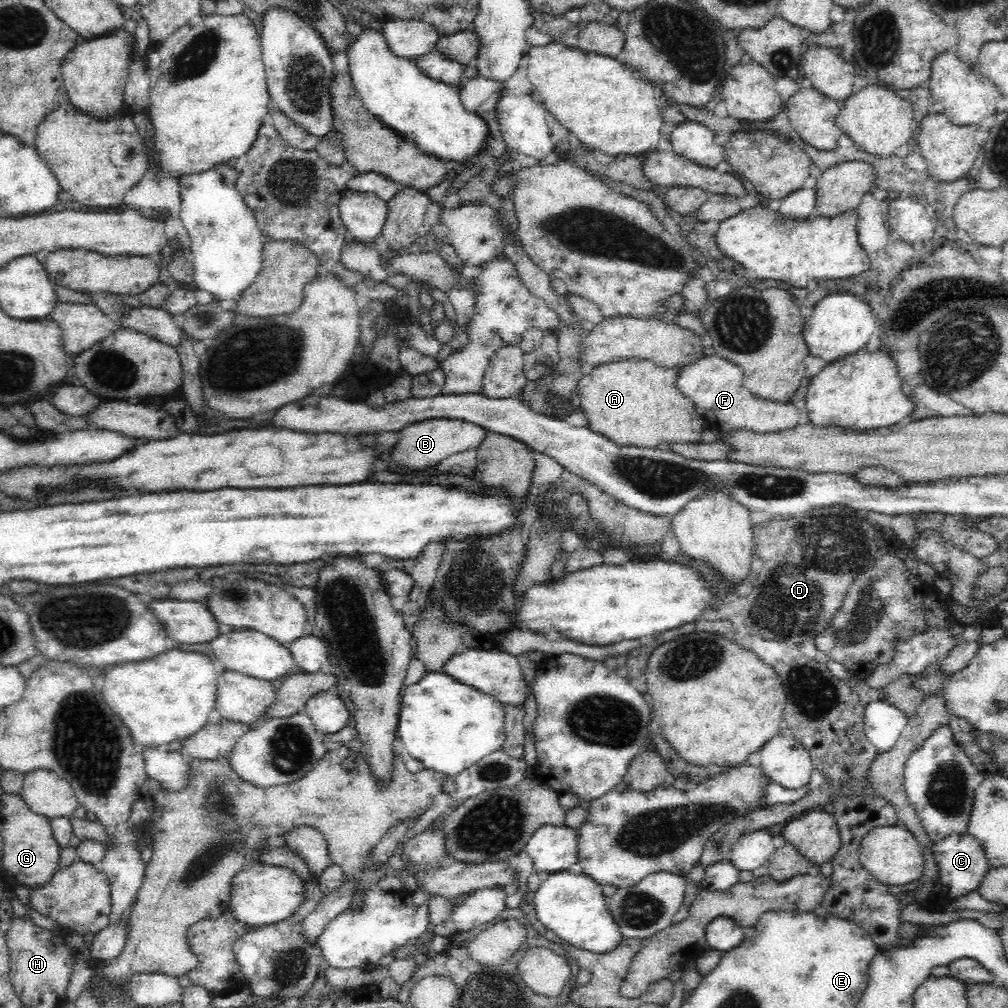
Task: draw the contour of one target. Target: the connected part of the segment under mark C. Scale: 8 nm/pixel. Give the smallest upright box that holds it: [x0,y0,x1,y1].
[932,833,991,899]

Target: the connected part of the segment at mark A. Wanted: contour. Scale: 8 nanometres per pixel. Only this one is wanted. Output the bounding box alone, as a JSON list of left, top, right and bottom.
[578,358,710,448]

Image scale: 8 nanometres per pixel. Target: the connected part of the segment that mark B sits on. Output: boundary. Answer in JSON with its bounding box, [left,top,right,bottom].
[390,419,487,470]

